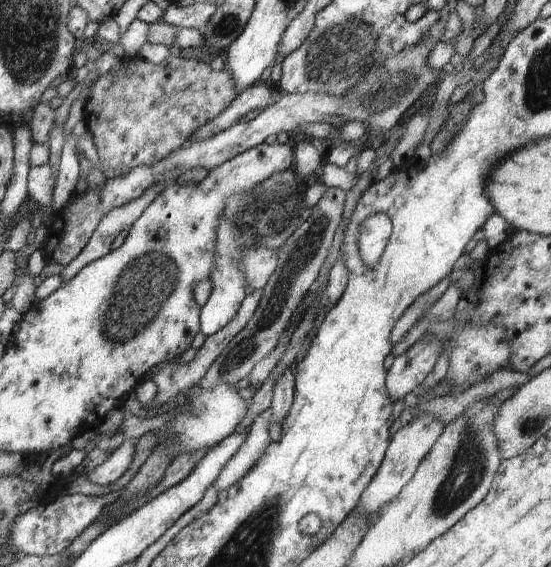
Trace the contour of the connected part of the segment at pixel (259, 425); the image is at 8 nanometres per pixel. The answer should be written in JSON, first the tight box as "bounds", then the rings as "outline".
{"bounds":[214,410,274,490],"outline":[[[273,410],[262,411],[255,419],[237,453],[222,467],[214,487],[224,490],[243,478],[255,462],[264,454],[270,441],[269,424],[274,420]]]}

